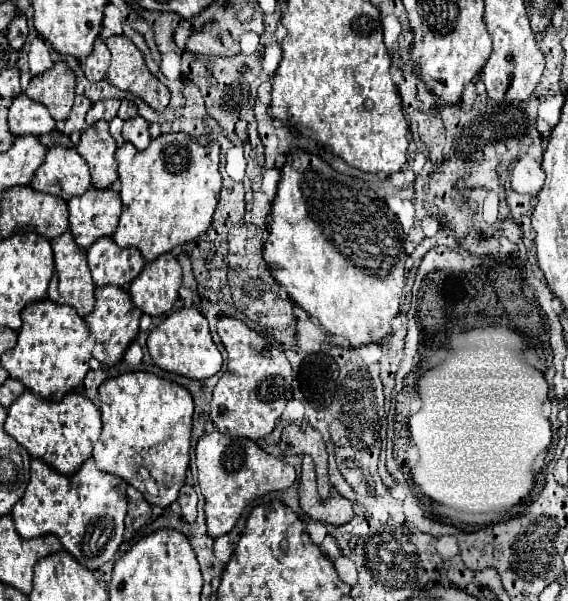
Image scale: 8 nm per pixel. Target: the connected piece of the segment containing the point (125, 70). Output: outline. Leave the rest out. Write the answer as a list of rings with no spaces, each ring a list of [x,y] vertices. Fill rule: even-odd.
[[[110,36],[106,46],[112,52],[112,62],[108,68],[110,84],[114,84],[118,90],[132,92],[152,110],[162,112],[170,102],[170,92],[156,76],[150,74],[144,64],[144,56],[134,42],[126,36]]]

